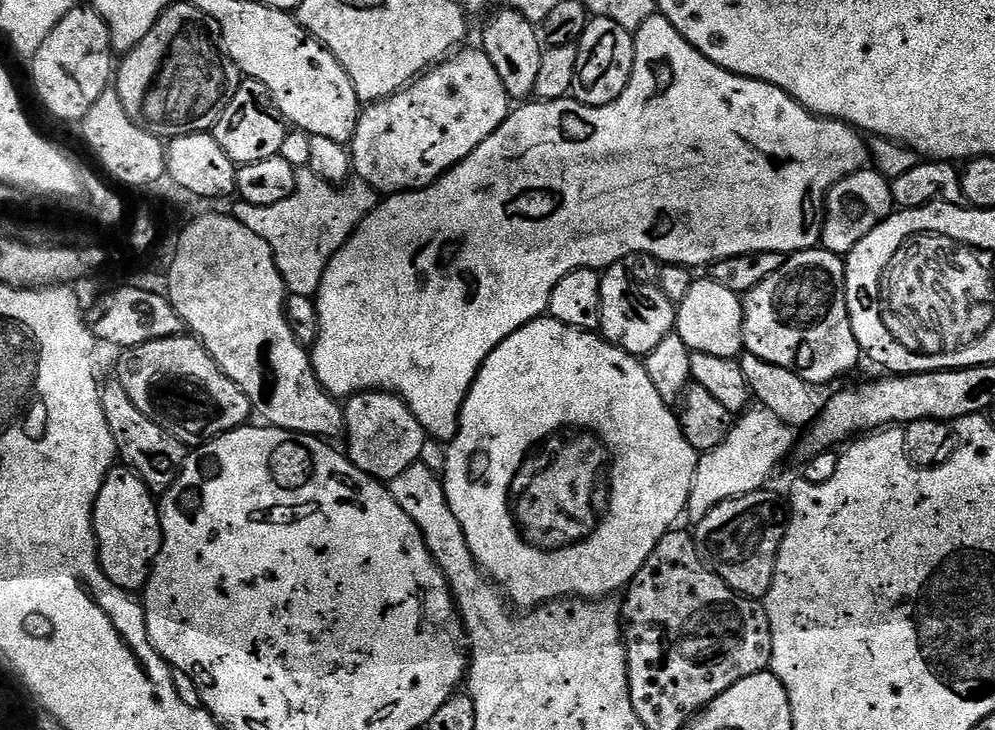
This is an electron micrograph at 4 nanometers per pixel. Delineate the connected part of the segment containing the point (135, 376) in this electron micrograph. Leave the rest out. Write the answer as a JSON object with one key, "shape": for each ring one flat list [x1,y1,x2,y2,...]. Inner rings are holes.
{"shape":[[188,334,151,340,127,349,120,357,118,383,130,394,130,402,156,421,171,436,185,442,213,440,249,423,254,409,250,398,214,362,214,358]]}

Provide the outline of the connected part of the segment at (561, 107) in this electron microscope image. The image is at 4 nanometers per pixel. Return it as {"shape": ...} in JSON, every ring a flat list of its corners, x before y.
{"shape":[[659,14,651,16,641,28,635,29,634,39,636,42,636,61,632,67,632,77,626,86,626,90,614,102,610,102,601,108,591,108,590,105,580,104,577,100,571,98,521,103,509,111,508,117,502,122,502,126,498,130,494,130,494,134,490,134,490,138,486,138,486,142,478,145,465,160,458,162,449,172,445,172,443,176,439,176,433,184,428,185,426,188,417,188,411,192,398,192,381,199,377,203,376,209,369,212,360,221,360,225,353,232,352,237,332,257,332,261,328,264,328,268,324,272,324,277,320,283,320,291,314,297,316,313,320,319,320,337,316,339,315,344,311,345,310,355,318,382,326,389,328,395,337,398,347,398,356,395,357,392,375,392,377,390,391,392,392,395,397,396,402,402,406,402,406,406,410,406,414,418,418,418,418,422,424,428,425,433,433,441,451,442,456,437,456,431,460,425,460,411,464,405,464,400,468,396,470,389,472,389,472,383,475,382,476,375,480,373,480,368,486,362,488,355,507,336,514,334,522,326,529,324,531,320,539,320,541,316,547,313,550,294,554,290,554,286,558,286,558,282,562,282,562,278,566,278,566,274,570,274,579,268,603,270,612,264,616,264,622,258,637,254,652,256,664,266,681,264,683,268,697,270,696,268,702,267,703,264,711,266,717,264,720,260,734,258,742,254,754,254,755,252,782,252,785,254,807,252,815,249,821,243,824,231,824,200,828,197,828,191,831,190,833,184,837,184,843,176,849,176,851,172,861,171,867,165,864,163,869,163,870,153,865,137,857,129,853,128,852,125,845,124,843,120,830,120,827,116,817,116,809,112,807,108,802,107,788,93,783,92,781,88,775,88,772,84,767,84,765,80,752,80,748,76,737,76,734,72,727,72,725,68,719,68,714,61,707,60,665,16]]}

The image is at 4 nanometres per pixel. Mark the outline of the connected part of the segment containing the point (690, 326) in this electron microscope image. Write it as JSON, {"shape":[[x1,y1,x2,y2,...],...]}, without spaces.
{"shape":[[710,278,693,279,690,294,679,301,676,309,675,335,686,342,692,352,714,354,714,358,734,360,745,351,744,346,744,301,737,293,718,286]]}

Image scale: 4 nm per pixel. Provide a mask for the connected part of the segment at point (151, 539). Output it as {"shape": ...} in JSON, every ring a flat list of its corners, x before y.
{"shape":[[127,466,113,467,102,482,102,490,92,509,92,525,96,531,96,551,100,553,100,569,114,586,133,594,148,582,152,563,160,555,162,530,157,497,138,473]]}

